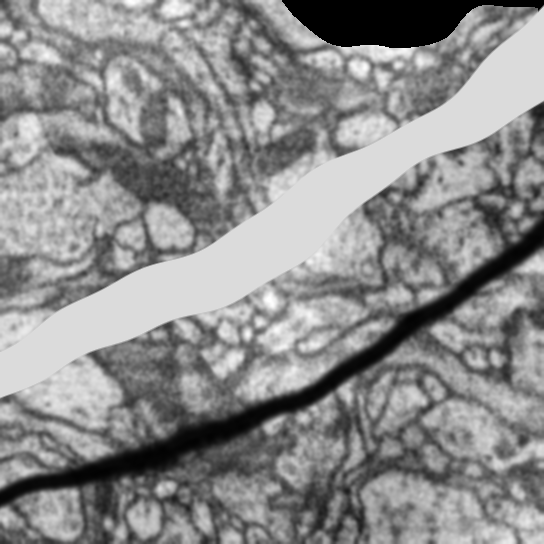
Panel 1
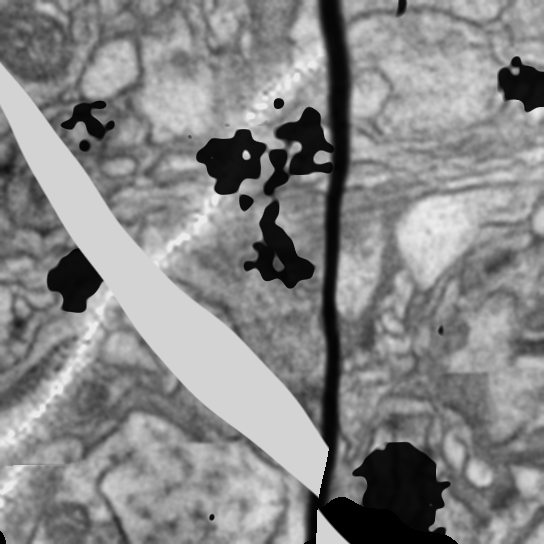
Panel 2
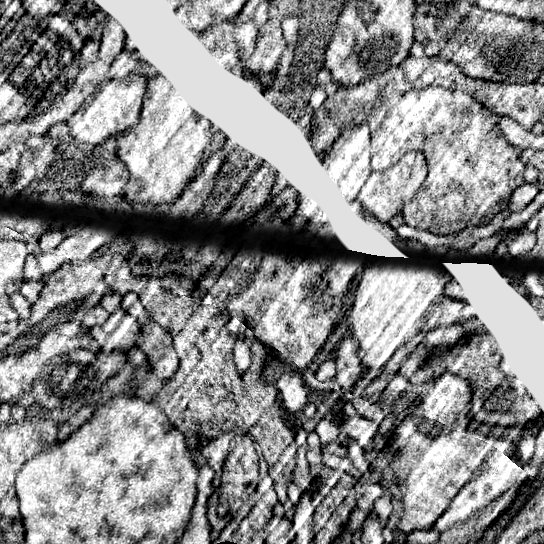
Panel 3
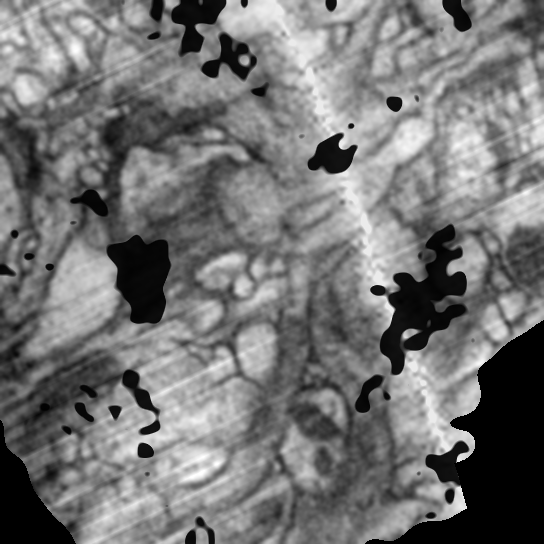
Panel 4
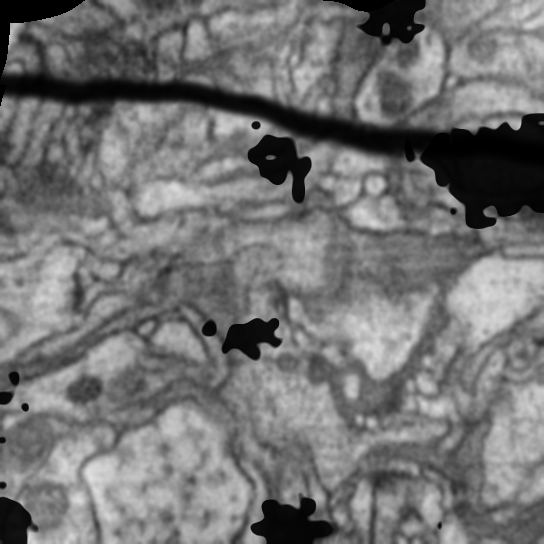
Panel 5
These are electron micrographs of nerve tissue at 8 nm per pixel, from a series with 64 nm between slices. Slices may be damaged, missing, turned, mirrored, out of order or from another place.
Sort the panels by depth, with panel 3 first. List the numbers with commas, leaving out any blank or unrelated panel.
3, 2, 5, 4, 1

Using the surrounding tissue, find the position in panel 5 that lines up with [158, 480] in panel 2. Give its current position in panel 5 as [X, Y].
[137, 474]

